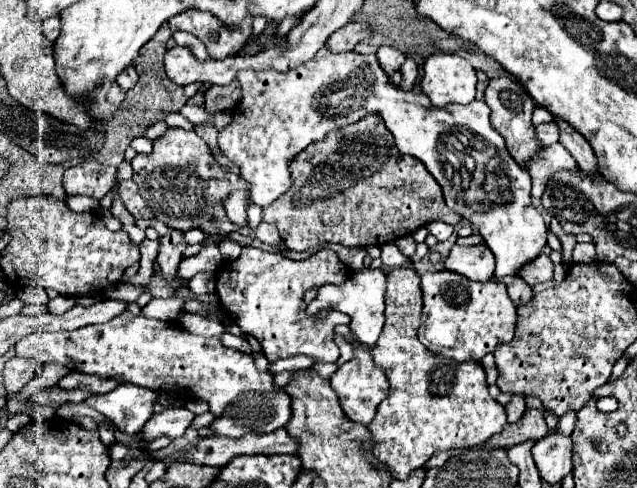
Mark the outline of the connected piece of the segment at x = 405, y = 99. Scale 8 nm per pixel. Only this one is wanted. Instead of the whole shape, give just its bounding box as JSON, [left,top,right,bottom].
[218,47,548,277]

